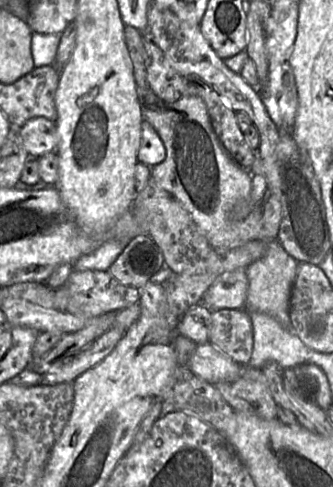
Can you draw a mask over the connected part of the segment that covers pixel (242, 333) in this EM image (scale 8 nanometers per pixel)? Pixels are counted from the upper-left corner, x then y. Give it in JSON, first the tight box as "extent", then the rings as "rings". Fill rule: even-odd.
{"extent":[209,309,253,365],"rings":[[[220,309],[211,312],[209,342],[240,365],[247,365],[253,352],[253,326],[245,309]]]}

